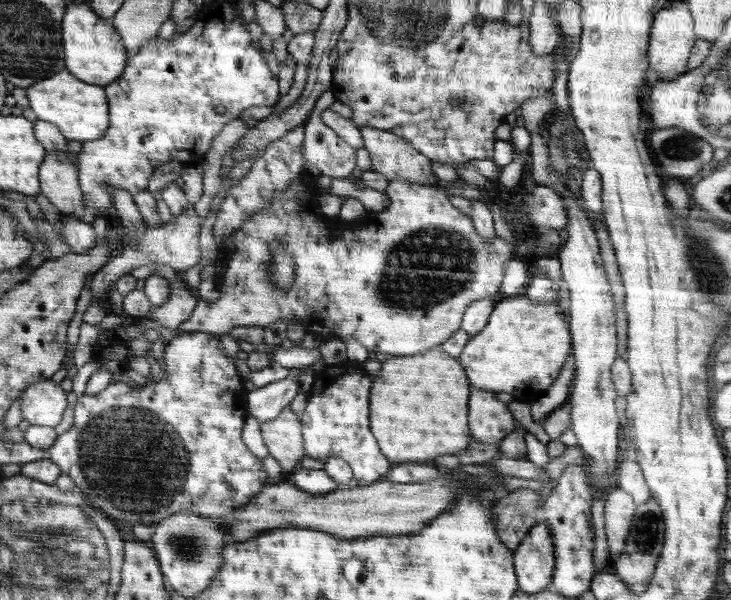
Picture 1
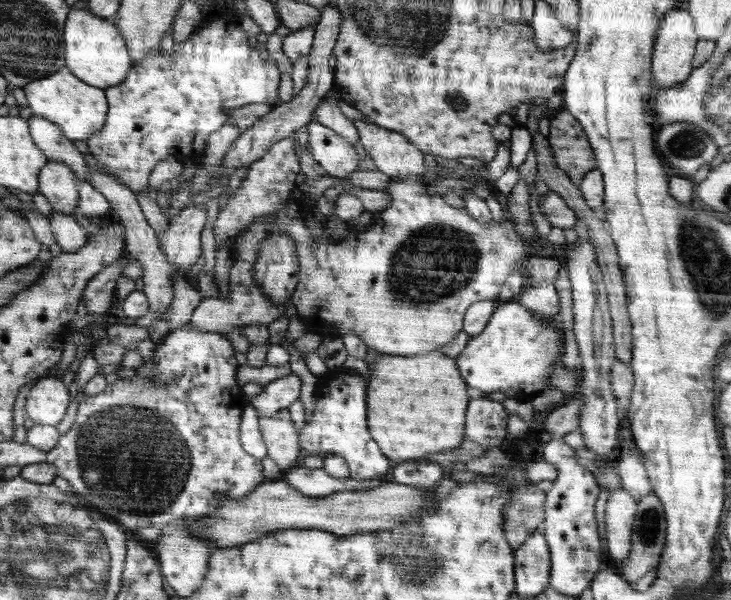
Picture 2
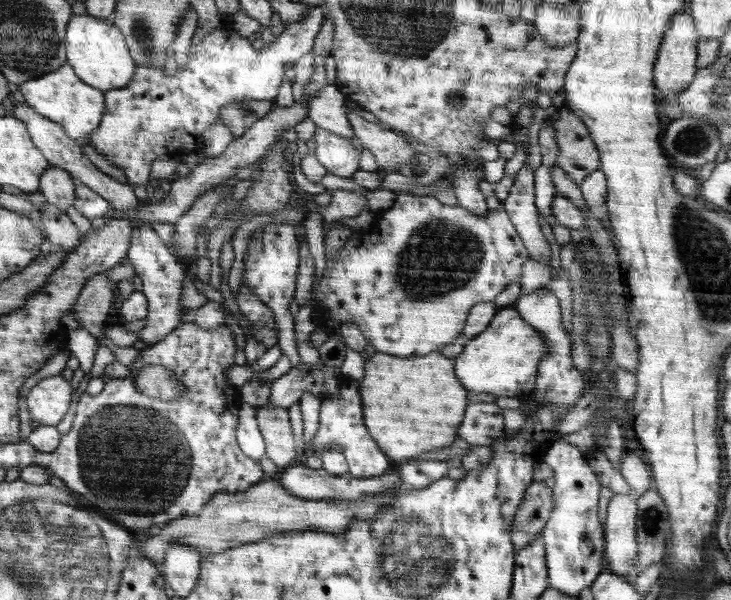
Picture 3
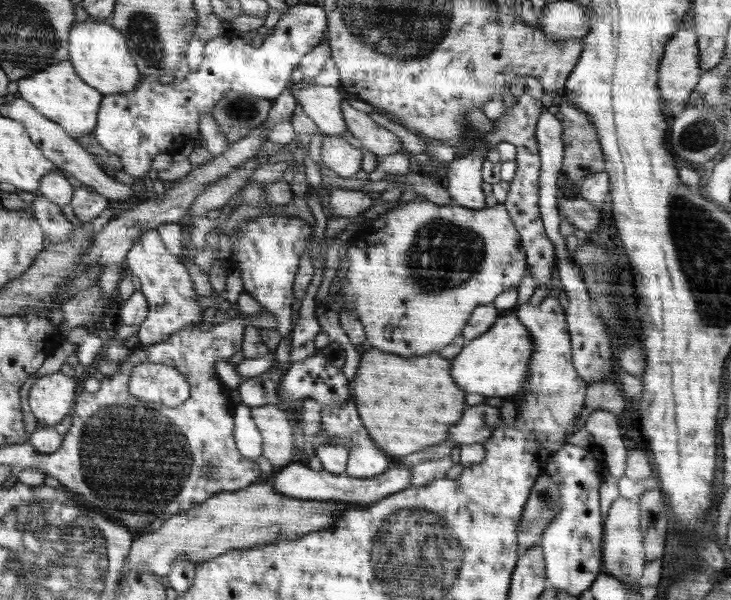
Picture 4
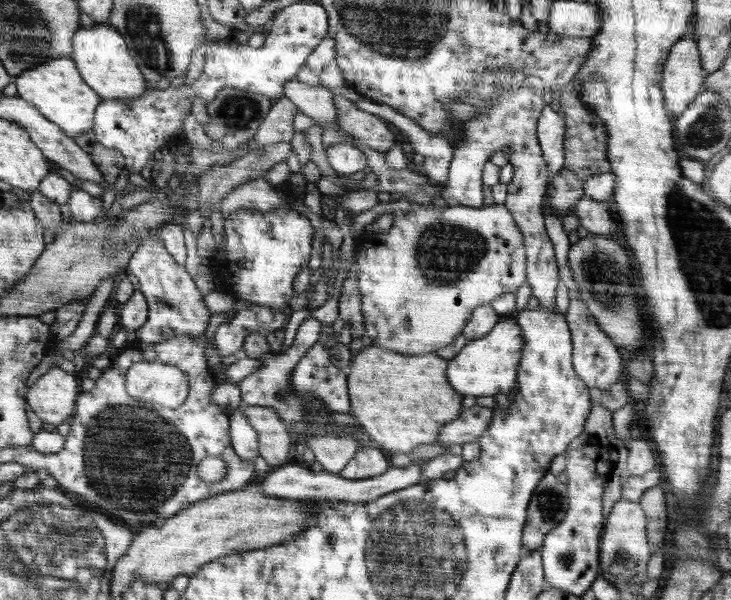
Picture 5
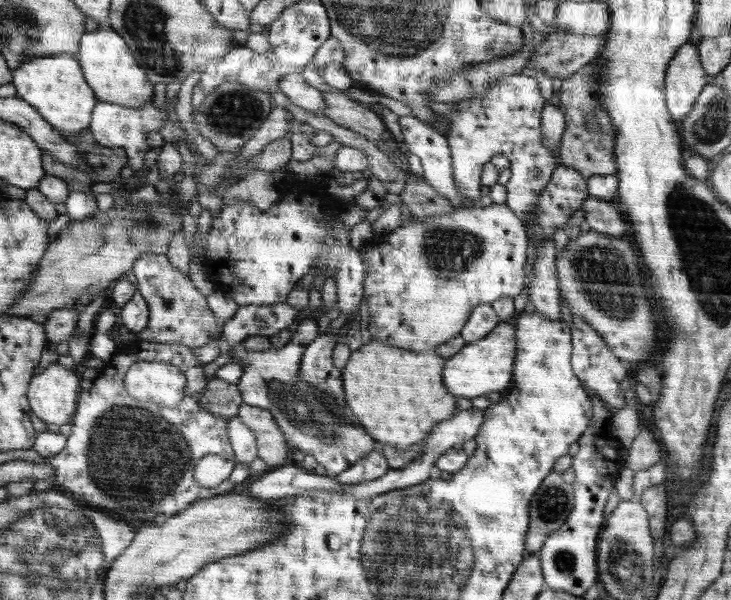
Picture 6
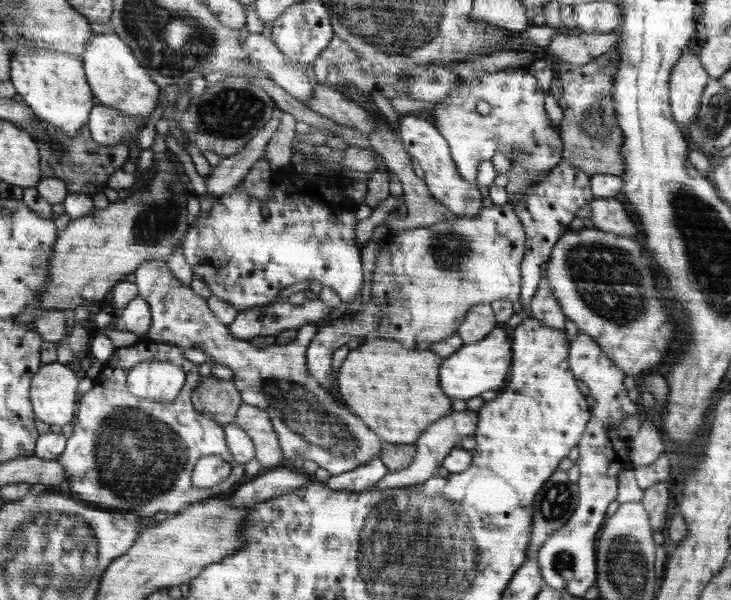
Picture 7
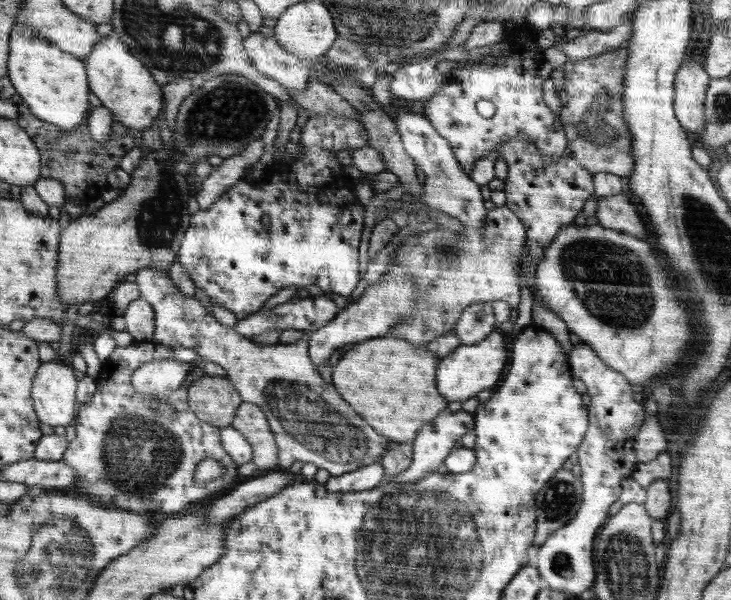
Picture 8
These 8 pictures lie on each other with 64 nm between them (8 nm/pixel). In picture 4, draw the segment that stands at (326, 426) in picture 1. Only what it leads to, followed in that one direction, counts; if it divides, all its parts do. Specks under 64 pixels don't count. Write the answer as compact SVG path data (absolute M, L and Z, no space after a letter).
M348 381L348 401L340 407L324 407L321 410L321 428L322 434L328 438L328 440L342 440L350 442L350 454L349 462L346 466L345 474L353 478L371 478L378 477L380 474L386 473L386 469L389 468L390 458L389 455L380 452L374 442L370 440L366 428L362 426L362 420L358 418L357 402L354 401L354 394L352 394L352 388L354 388L354 381Z

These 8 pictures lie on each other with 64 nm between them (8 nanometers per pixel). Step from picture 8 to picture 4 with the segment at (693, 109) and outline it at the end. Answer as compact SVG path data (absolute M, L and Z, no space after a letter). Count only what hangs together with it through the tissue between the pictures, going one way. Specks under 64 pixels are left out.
M684 19L678 23L678 29L674 31L674 36L670 37L670 42L666 45L665 56L662 57L661 64L658 65L658 86L661 89L662 98L666 99L668 108L674 113L682 110L689 104L688 97L694 92L694 88L700 79L700 68L698 68L698 48L696 48L698 33L694 30L692 22Z

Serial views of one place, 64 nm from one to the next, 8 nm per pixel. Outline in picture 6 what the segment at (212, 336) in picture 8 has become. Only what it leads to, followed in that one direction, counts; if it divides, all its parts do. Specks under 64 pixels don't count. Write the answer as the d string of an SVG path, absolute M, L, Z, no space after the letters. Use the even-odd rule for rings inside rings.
M146 252L134 262L132 272L138 282L137 291L149 303L149 324L138 334L142 341L158 343L182 342L186 346L199 347L214 339L219 344L221 323L206 304L206 297L194 287L192 279L171 263L167 254ZM315 318L304 319L291 341L282 348L271 346L268 350L256 351L248 350L242 344L230 348L229 352L233 356L232 362L244 365L244 374L236 382L243 403L269 410L285 434L286 445L290 445L292 452L300 449L305 455L311 454L318 464L324 466L328 476L336 476L345 473L346 469L366 457L370 450L376 448L376 442L366 434L364 428L346 422L348 416L344 411L332 408L318 390L300 380L298 373L301 372L305 349L320 334Z

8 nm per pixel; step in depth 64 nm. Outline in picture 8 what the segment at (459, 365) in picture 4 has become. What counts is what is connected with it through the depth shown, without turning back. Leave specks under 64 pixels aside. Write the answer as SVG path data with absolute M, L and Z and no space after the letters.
M492 332L481 342L472 345L460 345L444 356L442 370L438 370L438 386L442 386L442 394L450 400L468 400L476 396L480 390L496 387L496 382L504 379L504 370L508 366L508 352L506 352L506 340L504 334Z

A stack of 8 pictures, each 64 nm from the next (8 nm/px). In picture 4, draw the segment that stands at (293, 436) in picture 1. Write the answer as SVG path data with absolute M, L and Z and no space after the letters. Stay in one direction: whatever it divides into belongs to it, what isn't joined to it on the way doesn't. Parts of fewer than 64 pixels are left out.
M278 405L250 407L262 434L262 455L277 469L290 464L294 440L290 418Z

